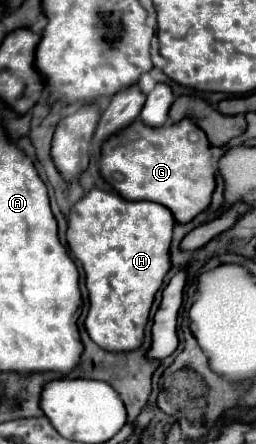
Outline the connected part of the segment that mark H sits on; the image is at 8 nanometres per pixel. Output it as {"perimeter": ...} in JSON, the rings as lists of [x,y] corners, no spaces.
{"perimeter":[[[99,188],[83,194],[67,216],[67,244],[83,262],[89,290],[85,330],[105,350],[133,350],[141,344],[149,310],[171,268],[169,244],[175,218],[157,202],[127,202],[117,192]]]}

